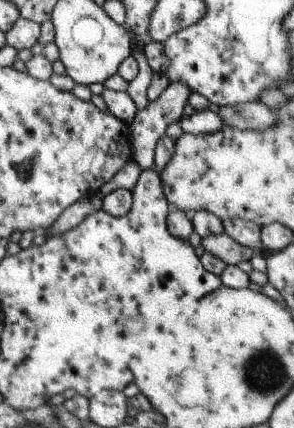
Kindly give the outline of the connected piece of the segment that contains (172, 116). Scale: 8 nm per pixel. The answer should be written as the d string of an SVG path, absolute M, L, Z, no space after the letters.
M171 82L161 92L158 98L155 98L153 102L148 102L148 106L145 106L143 110L137 110L135 117L131 120L128 126L128 140L130 148L130 158L135 161L135 164L141 171L149 170L153 168L153 156L154 149L157 140L161 138L165 133L165 128L171 124L171 122L178 123L181 114L183 114L183 107L187 103L187 99L190 92L187 90L185 84L181 82Z

